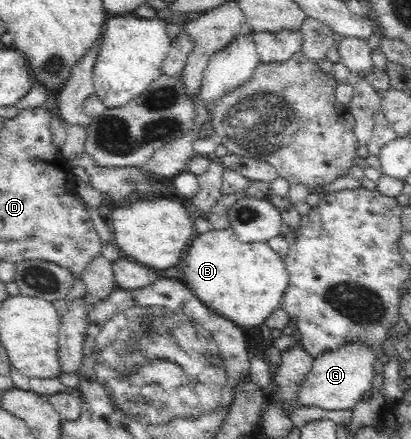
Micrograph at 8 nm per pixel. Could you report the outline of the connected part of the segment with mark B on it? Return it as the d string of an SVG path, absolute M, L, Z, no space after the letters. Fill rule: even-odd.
M230 227L198 234L181 260L184 262L185 280L183 282L186 287L206 307L232 320L240 328L262 325L275 309L281 307L283 294L286 293L290 283L290 272L286 269L284 258L279 256L270 244L267 242L241 243Z

